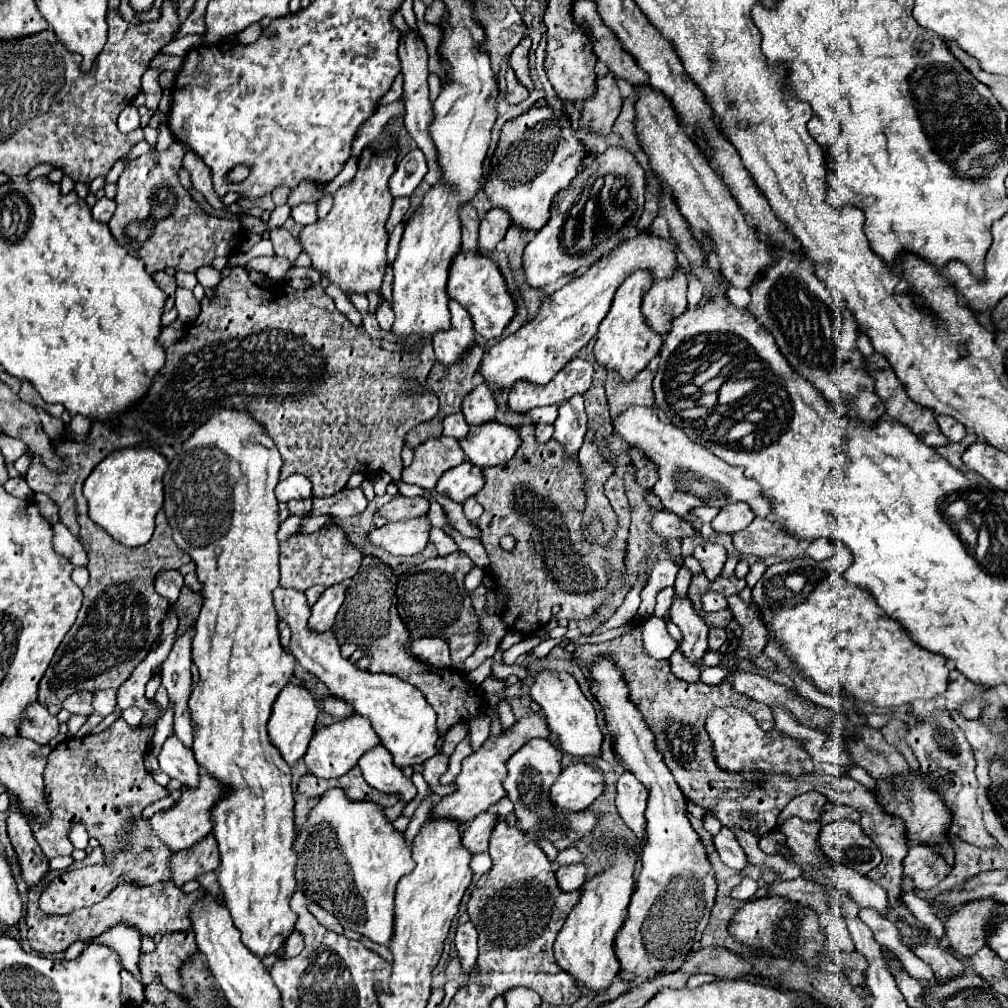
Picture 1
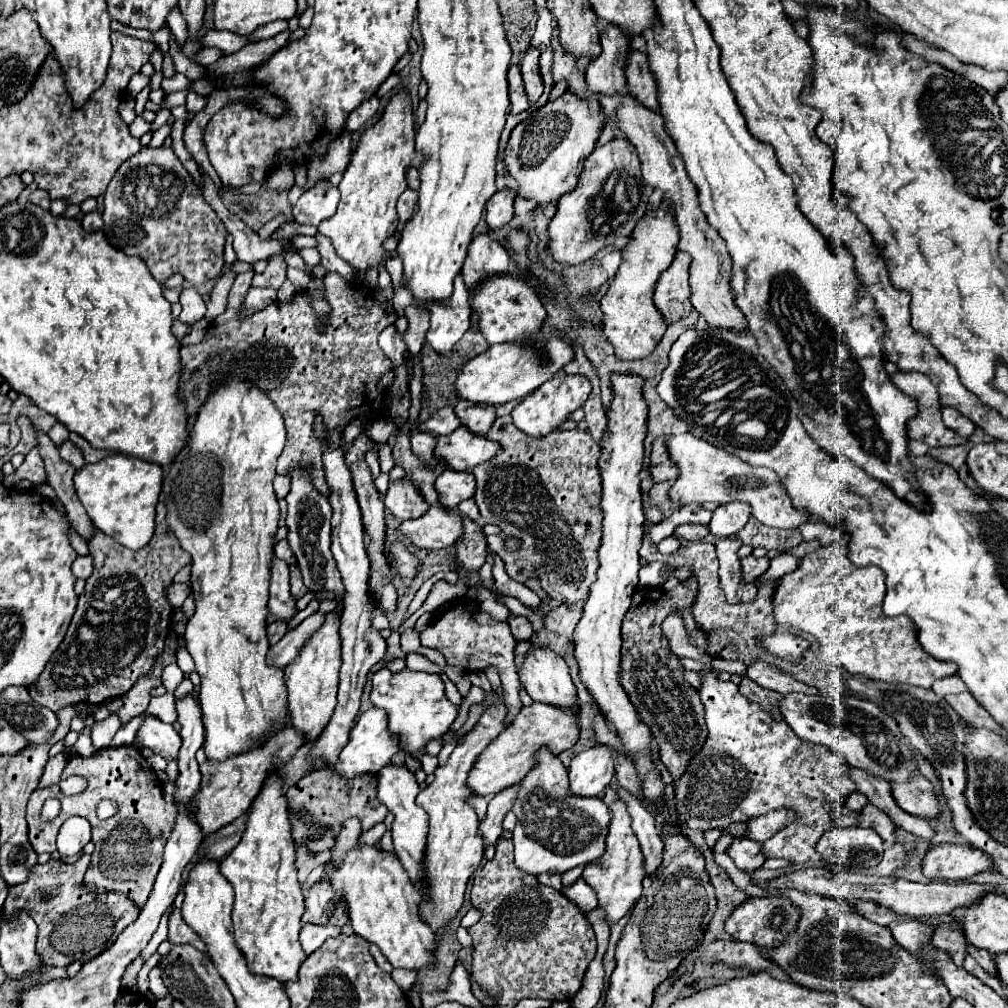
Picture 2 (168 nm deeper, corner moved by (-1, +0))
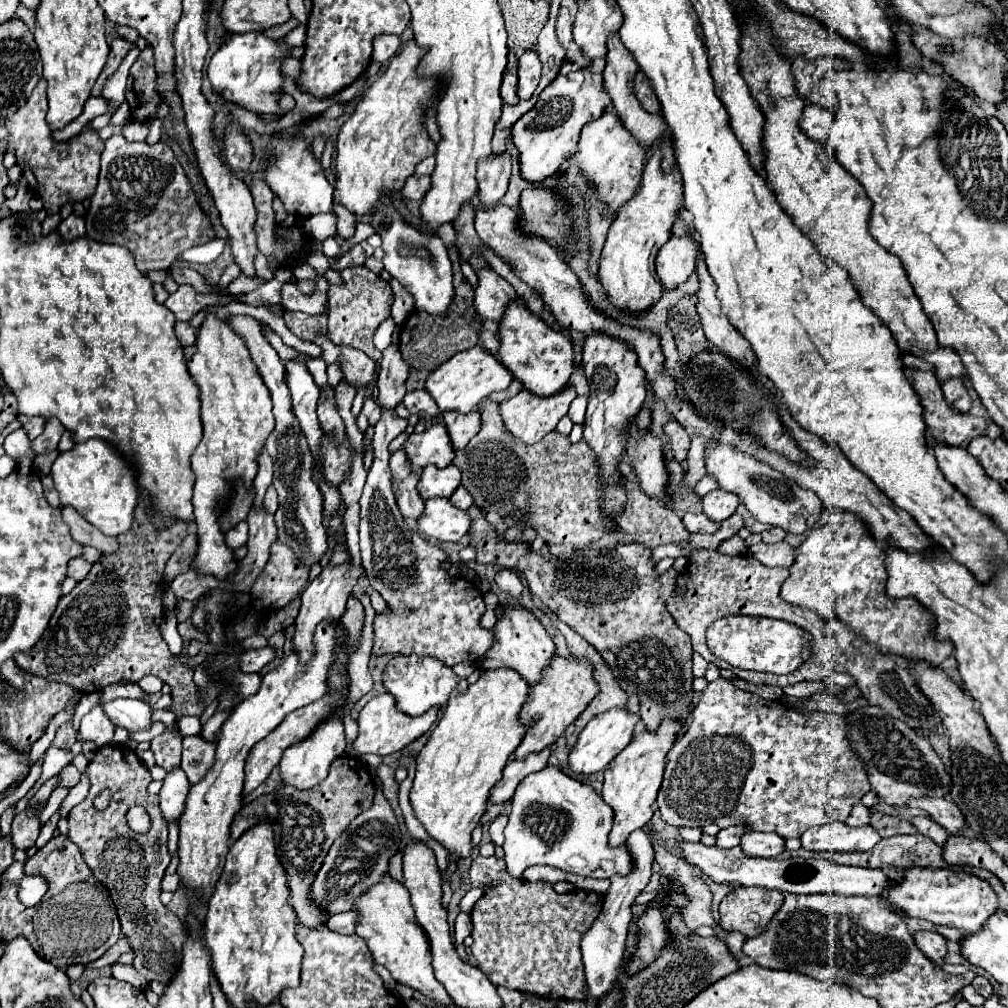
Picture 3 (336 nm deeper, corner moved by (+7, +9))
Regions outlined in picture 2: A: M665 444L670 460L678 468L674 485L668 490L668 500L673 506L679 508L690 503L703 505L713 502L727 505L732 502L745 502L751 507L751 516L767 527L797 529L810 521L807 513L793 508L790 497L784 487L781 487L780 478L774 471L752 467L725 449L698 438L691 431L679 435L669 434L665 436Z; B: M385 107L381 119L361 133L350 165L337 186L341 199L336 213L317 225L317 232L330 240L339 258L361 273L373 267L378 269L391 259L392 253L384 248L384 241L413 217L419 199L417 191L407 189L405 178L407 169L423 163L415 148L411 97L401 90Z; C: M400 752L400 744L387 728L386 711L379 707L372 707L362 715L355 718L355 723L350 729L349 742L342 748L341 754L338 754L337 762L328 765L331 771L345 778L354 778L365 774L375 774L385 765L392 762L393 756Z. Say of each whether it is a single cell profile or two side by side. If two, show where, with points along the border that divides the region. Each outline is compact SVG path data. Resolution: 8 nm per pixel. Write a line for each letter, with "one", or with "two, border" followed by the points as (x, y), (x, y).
A: one
B: two, border (406, 188), (396, 201), (396, 214), (400, 224)
C: one

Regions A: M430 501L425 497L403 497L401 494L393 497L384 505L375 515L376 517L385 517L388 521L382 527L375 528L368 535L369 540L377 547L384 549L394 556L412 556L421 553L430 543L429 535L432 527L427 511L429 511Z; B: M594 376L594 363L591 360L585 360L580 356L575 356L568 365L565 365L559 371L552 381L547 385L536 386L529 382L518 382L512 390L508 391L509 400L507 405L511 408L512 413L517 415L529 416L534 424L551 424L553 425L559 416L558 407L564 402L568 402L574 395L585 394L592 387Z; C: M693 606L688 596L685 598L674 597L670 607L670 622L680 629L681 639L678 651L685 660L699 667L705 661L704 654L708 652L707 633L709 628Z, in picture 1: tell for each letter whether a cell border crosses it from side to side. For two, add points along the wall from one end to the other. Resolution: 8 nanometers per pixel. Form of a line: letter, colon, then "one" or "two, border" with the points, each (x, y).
A: two, border (426, 516), (415, 516), (388, 522)
B: two, border (558, 406), (555, 404), (535, 406), (524, 414)
C: one

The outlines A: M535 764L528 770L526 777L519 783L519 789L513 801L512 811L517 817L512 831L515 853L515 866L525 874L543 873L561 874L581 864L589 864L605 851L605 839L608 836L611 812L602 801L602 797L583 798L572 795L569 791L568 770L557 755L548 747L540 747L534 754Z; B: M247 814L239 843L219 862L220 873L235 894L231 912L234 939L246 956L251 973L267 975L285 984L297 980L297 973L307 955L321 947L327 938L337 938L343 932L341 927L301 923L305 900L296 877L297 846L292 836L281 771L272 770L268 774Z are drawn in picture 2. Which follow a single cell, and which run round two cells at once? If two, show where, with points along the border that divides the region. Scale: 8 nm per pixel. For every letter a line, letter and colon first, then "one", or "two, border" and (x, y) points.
A: one
B: two, border (303, 924), (299, 930), (298, 942), (301, 950), (306, 955)

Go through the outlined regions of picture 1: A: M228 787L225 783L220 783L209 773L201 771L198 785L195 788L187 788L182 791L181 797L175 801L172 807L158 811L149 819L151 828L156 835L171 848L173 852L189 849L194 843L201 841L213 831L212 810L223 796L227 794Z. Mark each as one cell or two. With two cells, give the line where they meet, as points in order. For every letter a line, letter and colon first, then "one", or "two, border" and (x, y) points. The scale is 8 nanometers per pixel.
A: one

